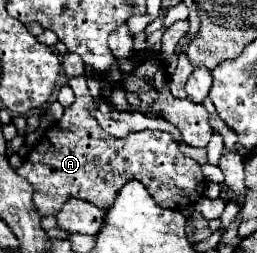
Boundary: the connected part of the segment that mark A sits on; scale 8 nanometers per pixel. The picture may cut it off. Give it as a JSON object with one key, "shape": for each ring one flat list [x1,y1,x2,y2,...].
{"shape":[[94,118,94,126,84,130,66,130,52,124,38,144,44,148,34,150,18,168,18,174,34,186,34,206,42,216,58,214,68,198,82,198,106,208,112,204,120,184,132,178,140,180,162,208,182,210,204,196,206,180,200,164,184,156,168,132,142,130,130,132,126,138,114,138]]}

